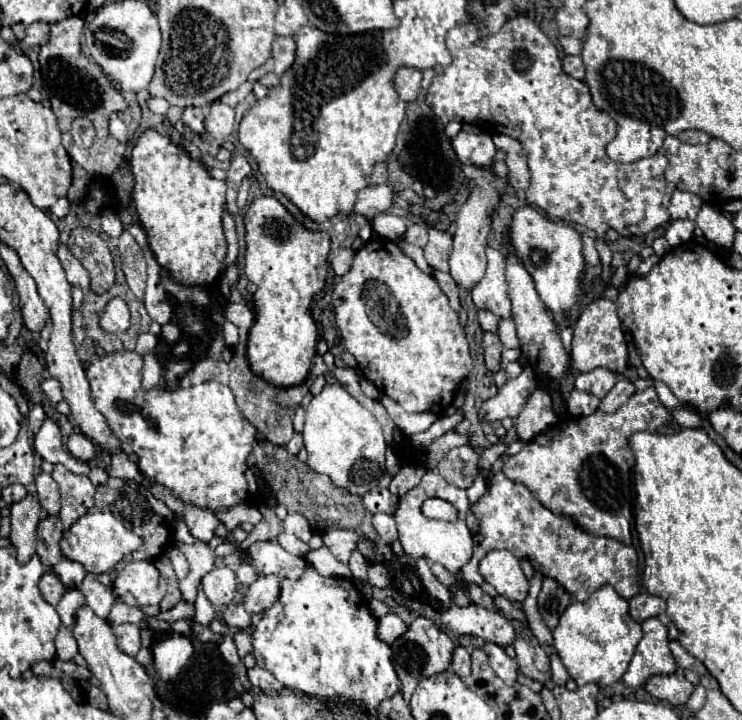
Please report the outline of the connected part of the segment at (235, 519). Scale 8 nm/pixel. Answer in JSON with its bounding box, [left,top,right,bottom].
[215,504,261,532]

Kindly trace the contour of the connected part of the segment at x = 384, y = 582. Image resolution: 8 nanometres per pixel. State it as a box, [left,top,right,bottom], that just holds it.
[369,563,391,588]

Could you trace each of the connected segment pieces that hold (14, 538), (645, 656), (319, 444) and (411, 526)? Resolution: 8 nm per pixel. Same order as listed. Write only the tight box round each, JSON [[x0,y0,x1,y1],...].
[[9,496,43,564],[623,618,677,688],[303,384,387,496],[395,484,473,574]]

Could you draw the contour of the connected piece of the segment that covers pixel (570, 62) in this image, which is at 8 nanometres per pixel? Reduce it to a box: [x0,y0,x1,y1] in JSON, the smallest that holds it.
[563,56,585,80]

